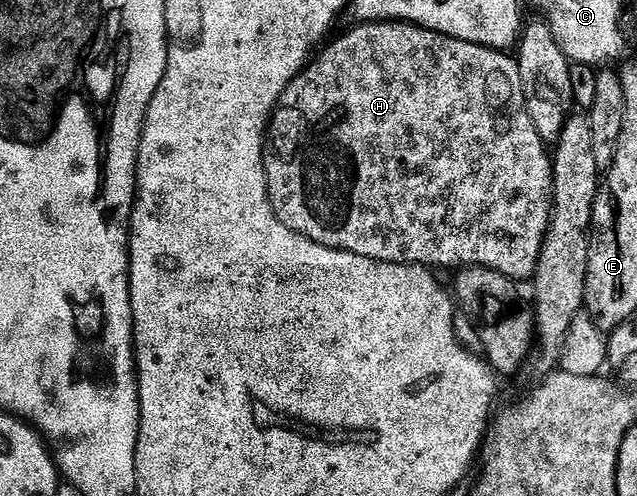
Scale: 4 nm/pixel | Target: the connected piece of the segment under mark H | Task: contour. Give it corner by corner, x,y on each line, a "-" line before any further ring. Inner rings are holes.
400,21
362,23
352,29
354,31
339,36
317,60
314,58
296,79
291,80
287,90
282,93
277,106
273,108
265,140
265,176
269,179
269,200
273,206
273,212
279,217
279,221
283,221
283,225
287,225
287,229
305,235
319,245
330,247
332,251
350,251
380,263
411,263
430,269
438,269
437,267
453,267
452,269
486,267
487,269
495,269
514,281
532,280
537,269
537,262
541,257
541,249
545,244
545,235
549,232
549,222
553,217
553,161
550,152
547,150
547,144
539,137
539,133
527,113
523,81
519,77
519,65
516,58
504,50
495,47
480,47
471,41
459,41
455,37
447,37
443,33
435,33
417,27
414,23

